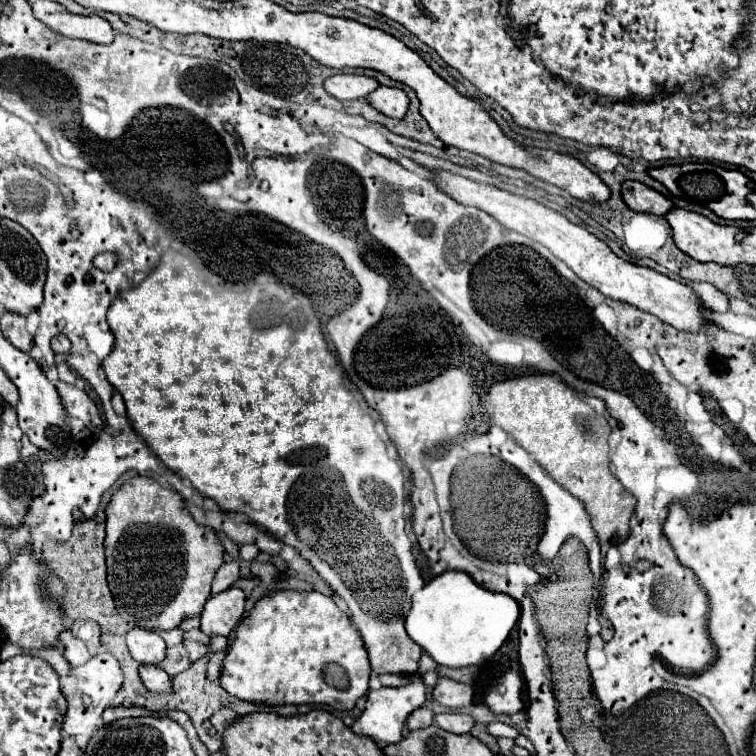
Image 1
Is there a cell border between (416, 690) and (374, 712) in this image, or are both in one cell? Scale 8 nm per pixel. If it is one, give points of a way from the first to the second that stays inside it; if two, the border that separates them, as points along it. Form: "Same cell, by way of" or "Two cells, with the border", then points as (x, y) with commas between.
Same cell, by way of (399, 698)

